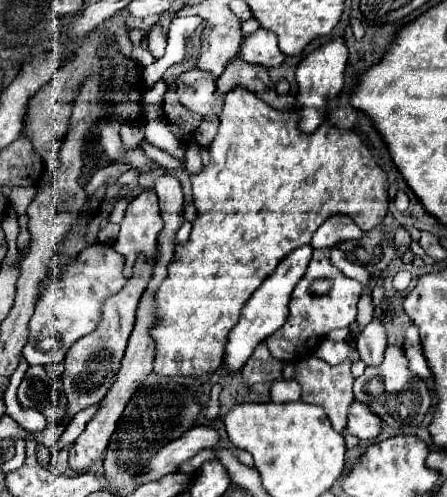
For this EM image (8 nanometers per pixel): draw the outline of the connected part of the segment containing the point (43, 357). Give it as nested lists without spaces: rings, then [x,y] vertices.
[[[97,242],[87,246],[75,260],[71,260],[61,278],[47,284],[31,316],[29,342],[23,348],[23,356],[29,364],[47,366],[61,362],[75,340],[87,336],[87,332],[93,332],[101,320],[103,300],[119,292],[119,288],[125,284],[121,268],[123,256],[119,256],[111,246]]]

